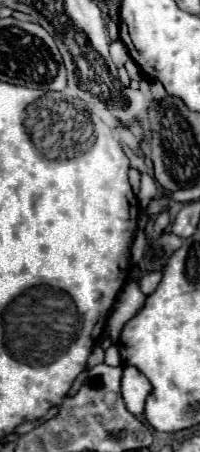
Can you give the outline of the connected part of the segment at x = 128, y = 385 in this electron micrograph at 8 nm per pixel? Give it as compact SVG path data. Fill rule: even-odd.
M123 367L123 381L121 381L121 393L127 409L133 415L141 415L145 409L145 399L153 391L149 379L137 369L137 367Z

